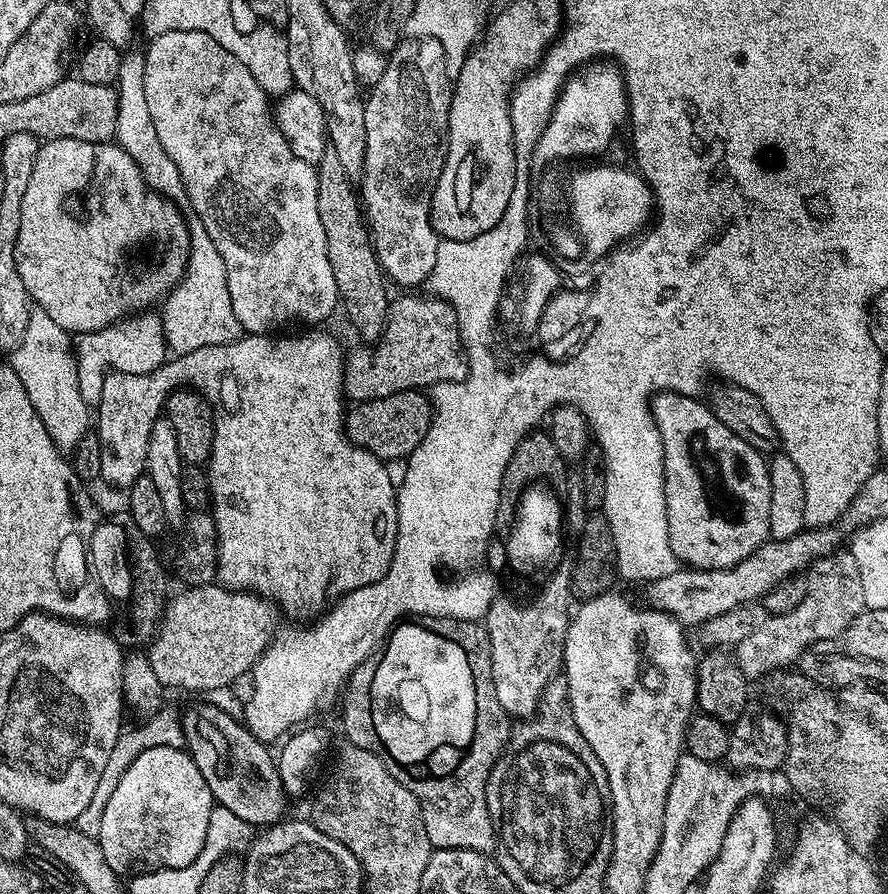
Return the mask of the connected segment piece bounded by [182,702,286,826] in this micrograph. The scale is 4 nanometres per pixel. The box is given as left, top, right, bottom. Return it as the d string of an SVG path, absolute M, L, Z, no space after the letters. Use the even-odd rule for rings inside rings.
M199 702L182 716L184 728L184 744L189 756L192 757L194 766L202 770L202 778L206 778L206 786L210 786L210 794L217 805L220 804L225 813L237 816L253 826L271 826L285 819L284 800L286 793L282 786L282 778L276 769L276 760L267 752L266 744L258 739L255 734L245 727L239 719L231 717L215 706ZM244 768L256 768L256 792L244 792Z

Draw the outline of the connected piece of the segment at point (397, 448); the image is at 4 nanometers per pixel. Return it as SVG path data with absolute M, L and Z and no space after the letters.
M423 391L399 392L377 400L353 403L346 412L346 431L349 440L362 450L385 462L405 459L426 438L432 421L432 401Z

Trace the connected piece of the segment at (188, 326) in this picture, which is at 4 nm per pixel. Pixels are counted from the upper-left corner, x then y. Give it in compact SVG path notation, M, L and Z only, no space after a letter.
M189 211L186 219L192 239L188 268L184 272L184 277L162 301L164 340L169 349L176 354L187 354L190 350L198 350L202 346L229 344L231 340L239 340L242 335L238 318L234 318L234 306L230 306L226 262L222 262L218 246L214 246L210 234L206 234L202 218L198 218L196 212Z

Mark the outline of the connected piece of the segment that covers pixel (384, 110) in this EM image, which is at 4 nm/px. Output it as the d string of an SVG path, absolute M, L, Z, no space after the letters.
M417 36L405 38L396 46L395 52L387 57L384 72L375 81L372 93L367 93L364 101L364 113L366 114L366 154L364 155L364 170L358 180L358 195L362 201L362 211L366 217L366 223L372 238L372 244L376 248L376 257L380 267L384 269L385 277L393 285L401 284L401 289L416 290L425 283L434 270L434 258L440 257L438 246L442 243L441 237L436 235L432 225L432 189L437 178L444 169L444 159L448 153L448 115L450 114L450 102L452 101L453 85L450 83L448 61L444 58L444 51L434 36Z

